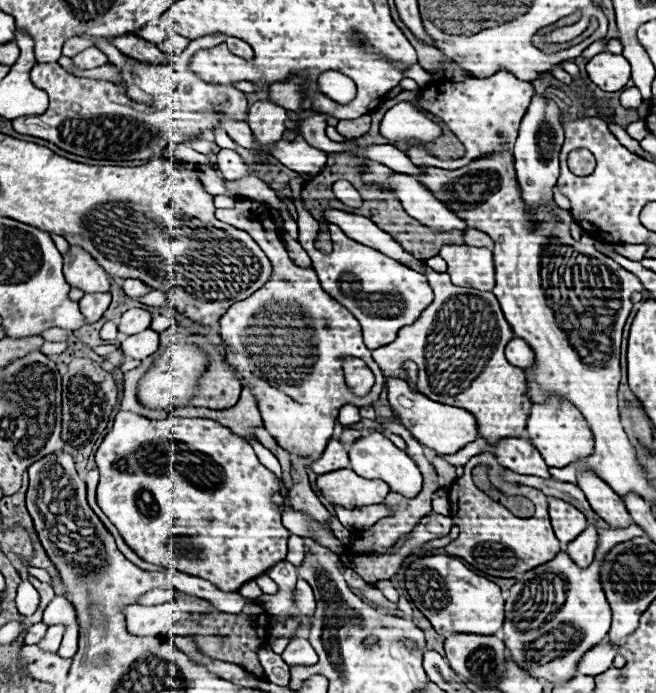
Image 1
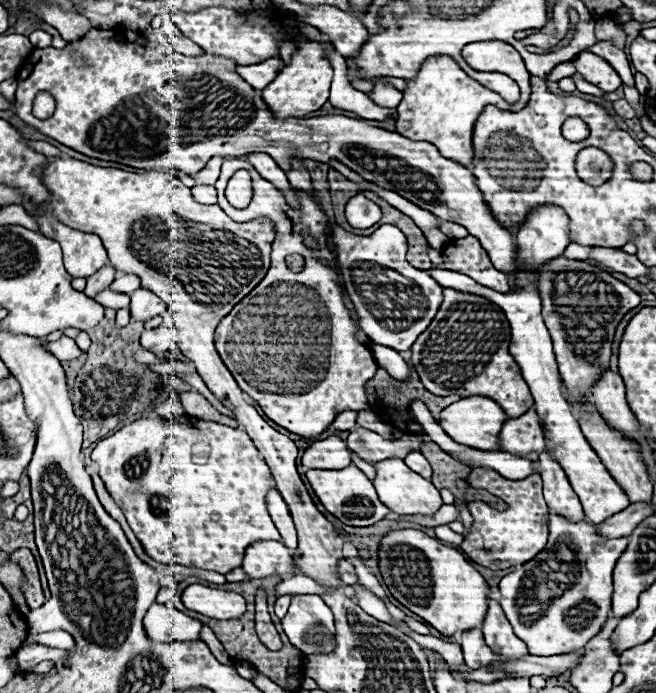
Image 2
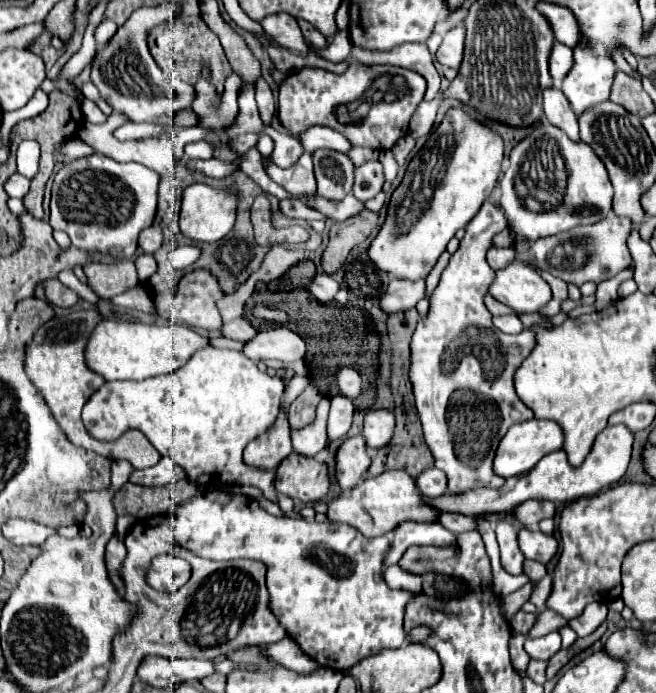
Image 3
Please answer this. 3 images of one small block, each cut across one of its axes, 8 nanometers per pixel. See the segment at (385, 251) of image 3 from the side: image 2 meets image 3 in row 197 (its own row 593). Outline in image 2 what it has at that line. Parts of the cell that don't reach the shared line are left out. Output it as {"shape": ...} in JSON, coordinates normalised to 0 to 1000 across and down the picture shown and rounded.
{"shape":[[[595,765],[582,773],[576,820],[595,857],[671,915],[689,918],[695,912],[735,906],[747,848],[701,794],[680,788],[640,765]]]}

